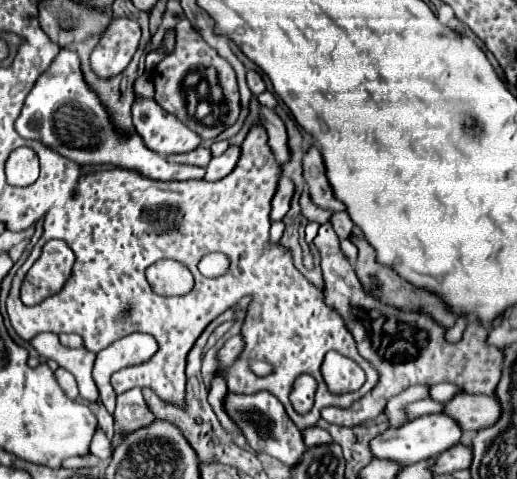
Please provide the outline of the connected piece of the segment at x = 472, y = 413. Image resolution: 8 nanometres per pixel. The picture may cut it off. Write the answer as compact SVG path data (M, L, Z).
M458 392L450 402L444 404L444 414L454 418L462 430L482 430L492 426L500 416L500 406L494 396L470 396Z

